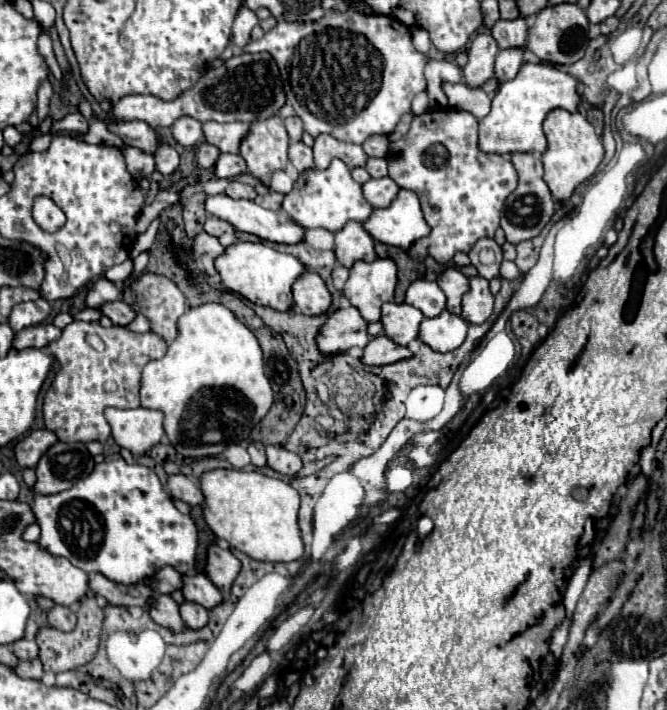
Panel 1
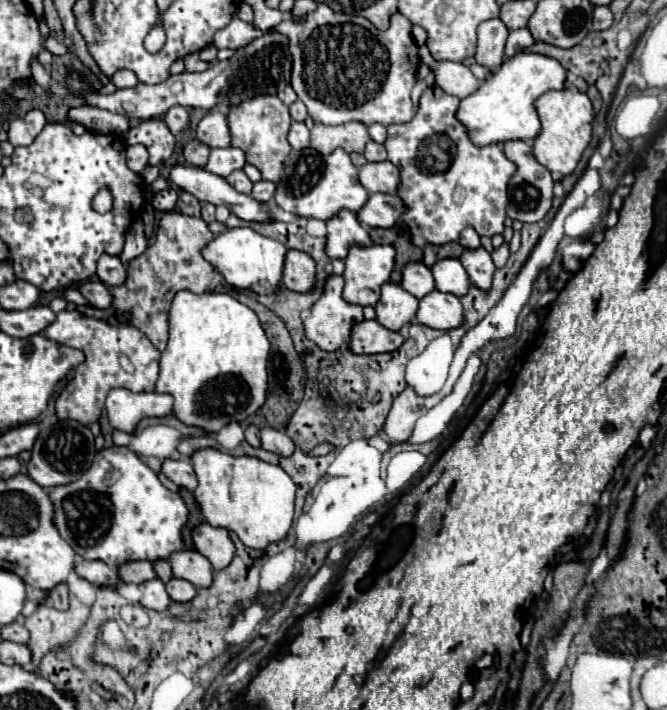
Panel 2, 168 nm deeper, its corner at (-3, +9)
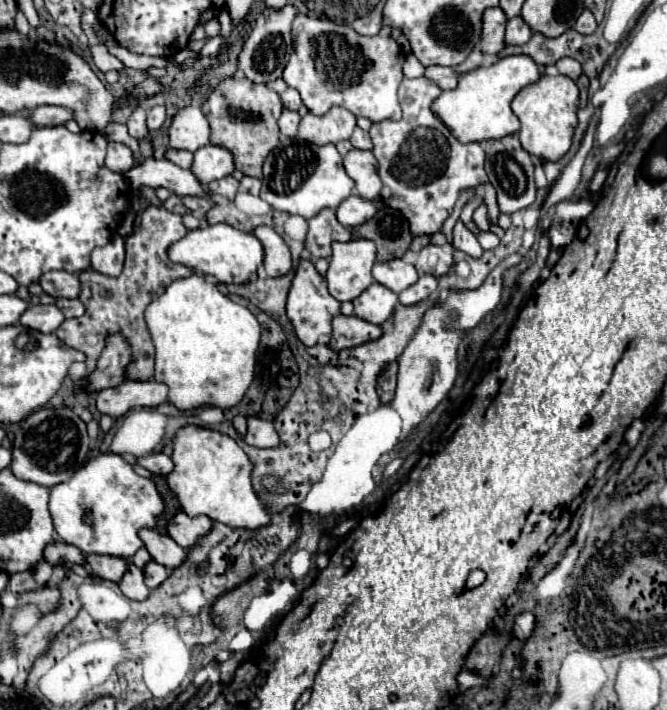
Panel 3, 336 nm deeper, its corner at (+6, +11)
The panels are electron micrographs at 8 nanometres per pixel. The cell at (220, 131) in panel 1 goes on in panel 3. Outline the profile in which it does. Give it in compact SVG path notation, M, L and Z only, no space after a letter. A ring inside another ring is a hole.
M189 105L181 109L169 127L169 147L197 151L203 145L209 145L209 121L201 107Z

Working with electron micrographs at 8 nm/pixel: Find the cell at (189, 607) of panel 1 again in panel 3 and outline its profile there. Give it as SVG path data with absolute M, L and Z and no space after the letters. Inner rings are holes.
M149 561L143 573L145 573L145 585L147 585L149 589L159 587L159 585L171 575L171 571L169 571L167 567L163 567L163 565L155 563L155 561Z

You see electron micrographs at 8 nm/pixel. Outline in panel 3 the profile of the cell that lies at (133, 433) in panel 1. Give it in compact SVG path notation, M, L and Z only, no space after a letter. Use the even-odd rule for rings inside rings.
M127 381L119 387L103 389L97 395L97 409L101 415L119 419L135 407L157 407L165 401L167 401L167 385L165 383Z

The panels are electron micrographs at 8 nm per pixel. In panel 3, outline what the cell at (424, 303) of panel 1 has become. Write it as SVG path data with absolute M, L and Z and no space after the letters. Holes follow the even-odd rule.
M391 259L385 263L375 263L373 267L373 277L377 283L389 287L395 293L405 291L411 287L419 275L411 263L405 263L403 259Z

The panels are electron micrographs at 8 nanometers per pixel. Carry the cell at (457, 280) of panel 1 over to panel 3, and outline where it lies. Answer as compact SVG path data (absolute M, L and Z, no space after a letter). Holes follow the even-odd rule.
M427 245L419 253L415 269L419 275L423 273L423 275L433 275L433 277L443 277L451 271L453 265L455 265L455 261L453 261L451 245L445 245L445 247Z

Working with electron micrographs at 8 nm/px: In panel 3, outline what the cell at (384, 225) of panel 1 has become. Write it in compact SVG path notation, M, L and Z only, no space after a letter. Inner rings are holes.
M359 195L347 197L339 207L337 207L337 219L345 227L357 227L365 221L369 221L377 213L377 205L369 199L361 199Z

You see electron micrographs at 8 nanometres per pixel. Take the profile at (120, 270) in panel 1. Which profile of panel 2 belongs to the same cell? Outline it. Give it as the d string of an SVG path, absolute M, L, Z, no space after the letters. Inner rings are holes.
M138 219L138 221L134 221L130 225L130 231L126 233L126 245L124 245L122 253L120 253L122 263L128 263L130 259L138 257L146 247L148 247L148 239L144 235L144 223Z

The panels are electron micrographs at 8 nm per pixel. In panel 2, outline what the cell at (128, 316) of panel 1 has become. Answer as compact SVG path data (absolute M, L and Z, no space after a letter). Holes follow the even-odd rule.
M86 281L78 287L78 291L82 293L82 297L100 309L108 309L112 305L112 295L108 291L108 287L102 281Z

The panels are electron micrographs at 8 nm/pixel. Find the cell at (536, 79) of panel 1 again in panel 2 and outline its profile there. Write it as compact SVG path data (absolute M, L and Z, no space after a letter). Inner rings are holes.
M518 53L502 63L496 73L486 77L476 93L460 99L458 121L466 127L470 141L478 147L510 139L534 139L540 133L534 101L548 89L564 89L564 81L566 69L556 59L538 53Z

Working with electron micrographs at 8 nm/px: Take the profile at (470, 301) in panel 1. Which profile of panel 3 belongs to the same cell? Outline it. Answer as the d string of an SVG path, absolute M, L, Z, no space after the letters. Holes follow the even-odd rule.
M457 221L455 229L453 229L453 243L451 243L451 245L453 245L455 249L467 253L467 255L473 257L473 259L479 259L479 257L483 255L483 249L481 249L477 237L475 237L461 221Z

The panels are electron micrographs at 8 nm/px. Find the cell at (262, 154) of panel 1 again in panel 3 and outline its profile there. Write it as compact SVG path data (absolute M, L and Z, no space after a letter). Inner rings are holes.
M229 77L207 97L203 111L211 125L211 143L229 149L239 171L261 179L265 157L279 145L277 119L283 111L279 95L265 85L257 85L245 77Z

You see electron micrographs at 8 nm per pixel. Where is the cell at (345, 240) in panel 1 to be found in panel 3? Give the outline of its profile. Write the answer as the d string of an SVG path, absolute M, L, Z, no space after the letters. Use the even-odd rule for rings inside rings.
M323 209L315 217L309 219L309 233L305 239L307 249L315 257L329 257L331 245L335 241L351 241L351 231L337 221L335 209Z

